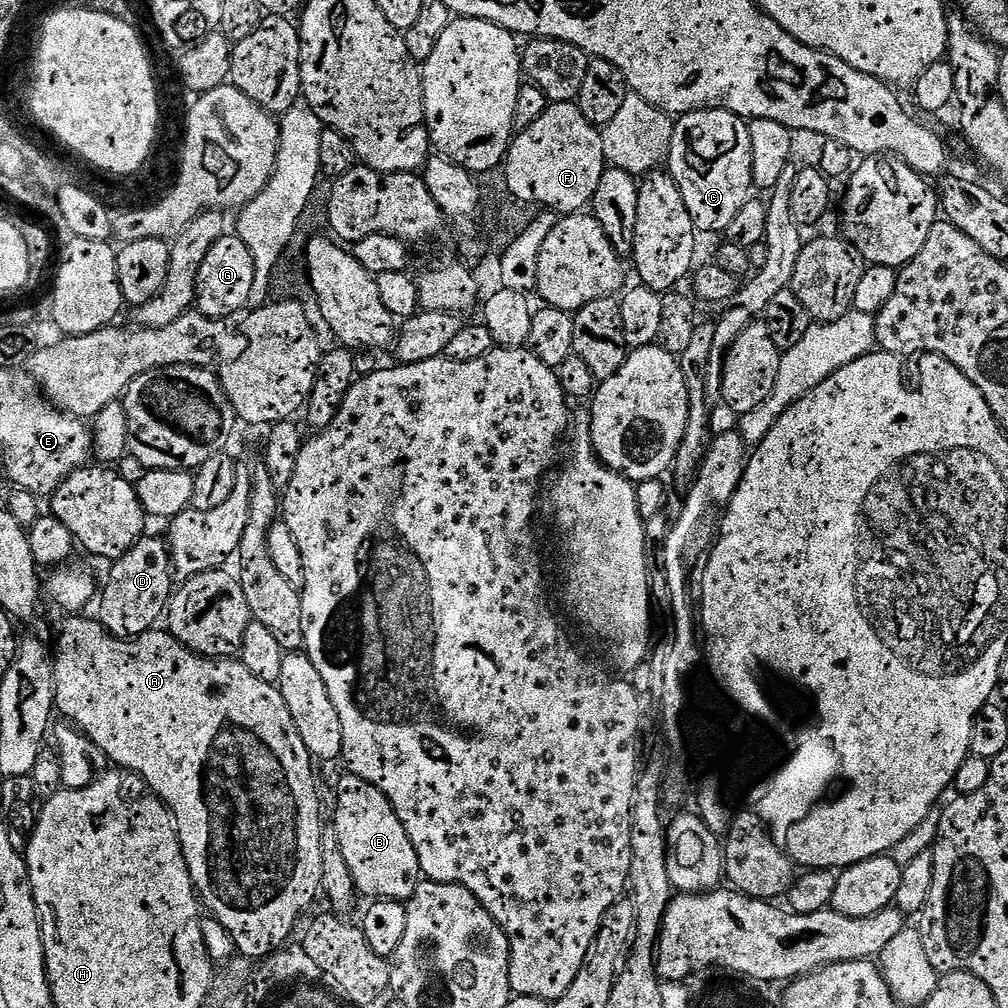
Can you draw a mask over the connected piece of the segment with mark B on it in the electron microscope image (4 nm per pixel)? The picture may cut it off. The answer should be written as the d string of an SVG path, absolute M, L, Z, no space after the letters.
M345 774L336 788L336 831L334 837L339 844L339 851L345 864L352 874L352 881L357 889L368 896L381 896L384 902L408 902L416 894L416 889L422 883L420 859L414 850L414 842L406 830L406 826L398 818L396 808L384 795L370 782L361 776Z

